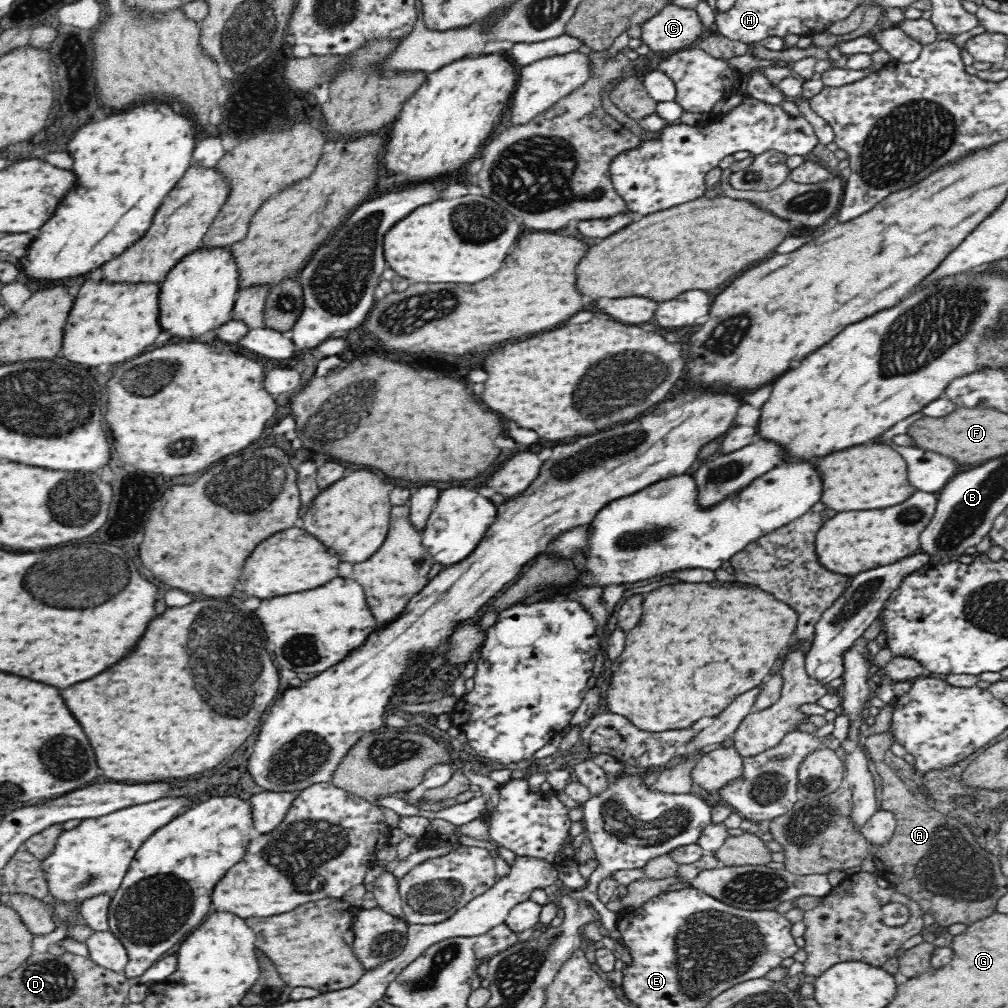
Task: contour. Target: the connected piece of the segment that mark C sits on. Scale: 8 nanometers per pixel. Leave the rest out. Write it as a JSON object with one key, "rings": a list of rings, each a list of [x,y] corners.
{"rings":[[[669,4],[642,23],[641,40],[653,52],[680,51],[690,48],[700,38],[702,28],[696,9]]]}

